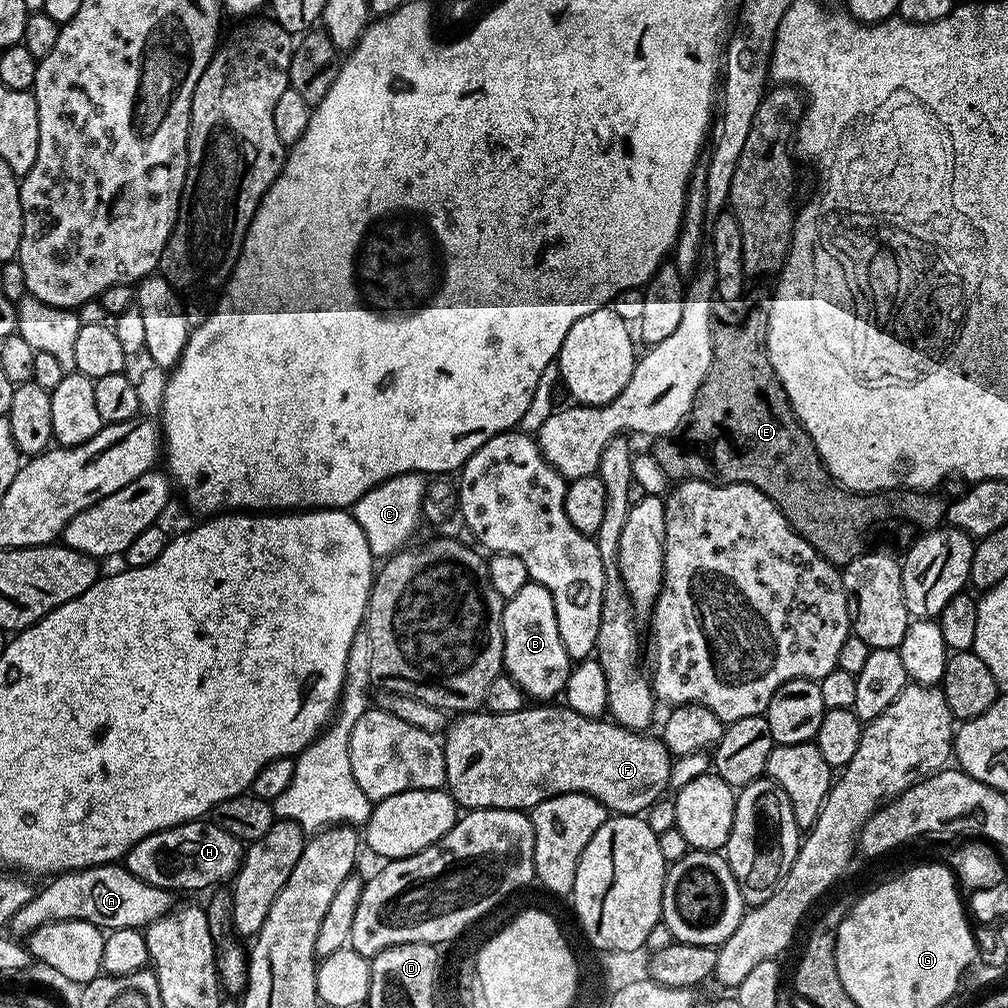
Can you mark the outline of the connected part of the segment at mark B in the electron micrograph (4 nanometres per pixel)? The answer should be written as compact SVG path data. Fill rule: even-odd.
M529 582L518 594L507 597L502 614L504 635L503 671L524 693L536 702L552 702L563 693L573 661L568 659L566 646L558 635L558 614L550 590Z

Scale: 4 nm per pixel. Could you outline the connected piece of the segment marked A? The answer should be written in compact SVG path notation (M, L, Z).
M123 863L103 864L93 868L73 868L71 872L59 873L55 878L49 879L44 889L37 891L14 914L10 928L13 933L27 934L38 930L38 926L50 922L63 920L85 920L94 926L105 930L114 928L148 927L158 918L162 918L174 907L173 893L167 888L150 886L142 882L142 878L134 878L130 870Z

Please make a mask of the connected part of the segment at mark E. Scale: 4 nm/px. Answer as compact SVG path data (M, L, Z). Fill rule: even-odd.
M761 306L756 308L741 324L720 324L717 323L712 330L712 365L706 374L706 378L702 382L702 386L698 390L698 394L692 403L692 410L688 414L686 423L679 429L678 435L669 434L661 436L655 441L656 444L650 448L650 455L656 459L658 466L662 466L662 470L667 474L669 481L683 482L685 480L706 480L709 482L719 482L722 484L749 484L758 490L762 490L762 494L766 494L766 498L770 498L770 502L774 502L774 506L778 506L778 510L786 518L786 522L790 522L790 526L800 537L806 542L810 542L810 546L814 546L814 550L818 550L818 554L826 557L831 564L843 566L849 564L854 558L863 556L865 552L873 547L872 544L879 538L883 532L893 532L896 536L904 536L909 532L909 537L915 538L925 532L932 532L935 528L941 527L945 523L946 500L932 490L913 490L911 488L899 487L895 490L886 492L851 492L849 488L844 488L836 483L836 480L826 470L826 466L821 462L818 450L814 446L814 442L810 438L810 434L806 434L806 430L800 425L799 420L792 413L792 407L788 401L786 390L776 378L776 371L772 368L772 363L768 357L768 310L767 307Z

